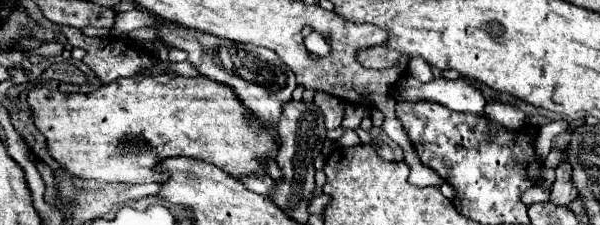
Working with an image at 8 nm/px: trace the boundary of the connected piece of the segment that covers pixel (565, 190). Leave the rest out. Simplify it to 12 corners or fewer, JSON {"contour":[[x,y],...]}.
{"contour":[[571,165],[555,169],[557,181],[551,189],[551,201],[569,205],[577,199]]}

